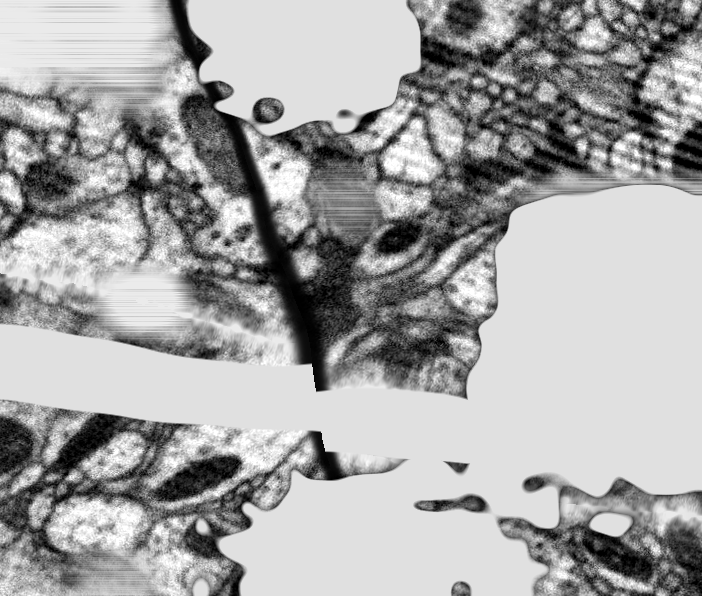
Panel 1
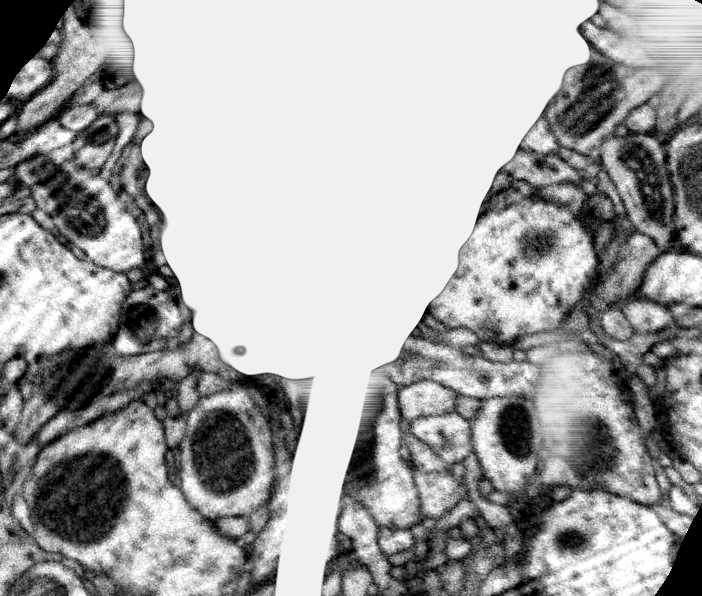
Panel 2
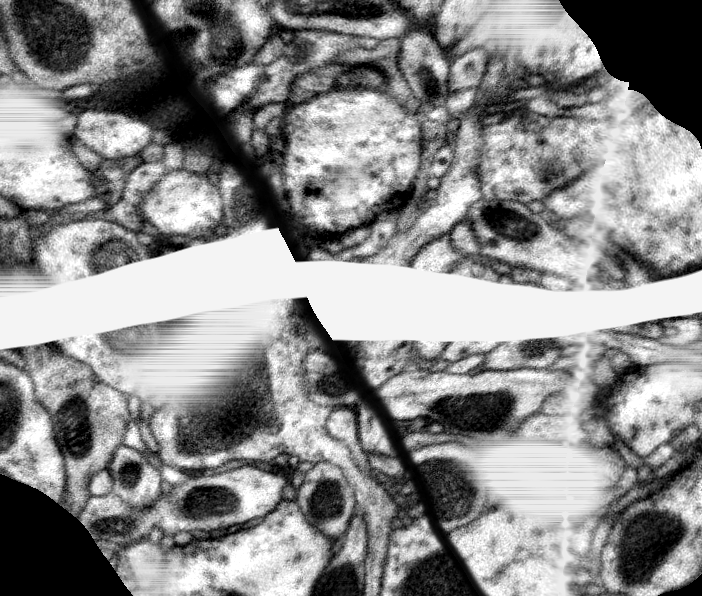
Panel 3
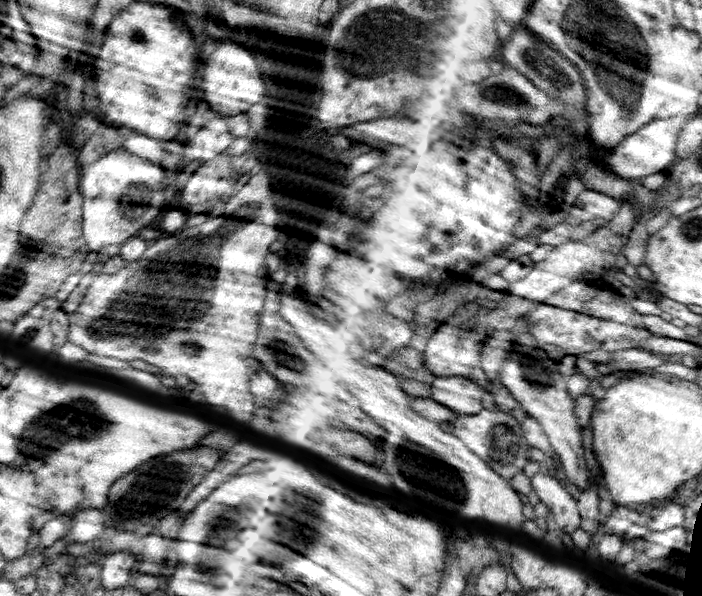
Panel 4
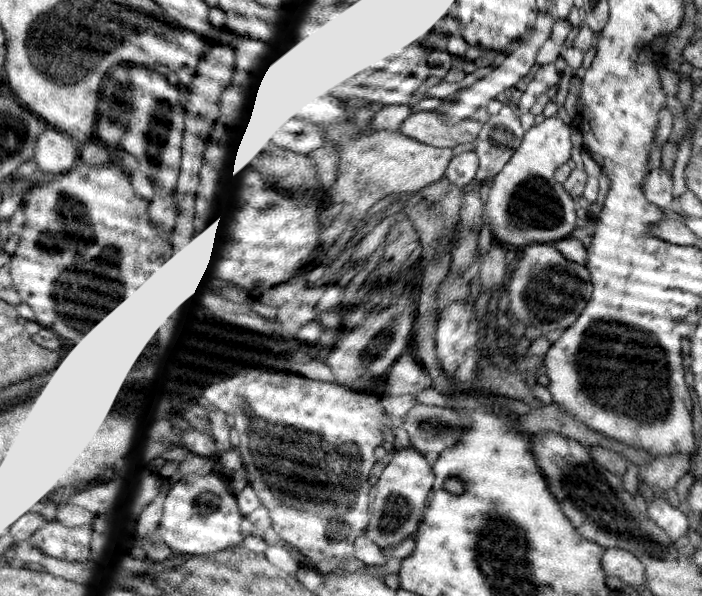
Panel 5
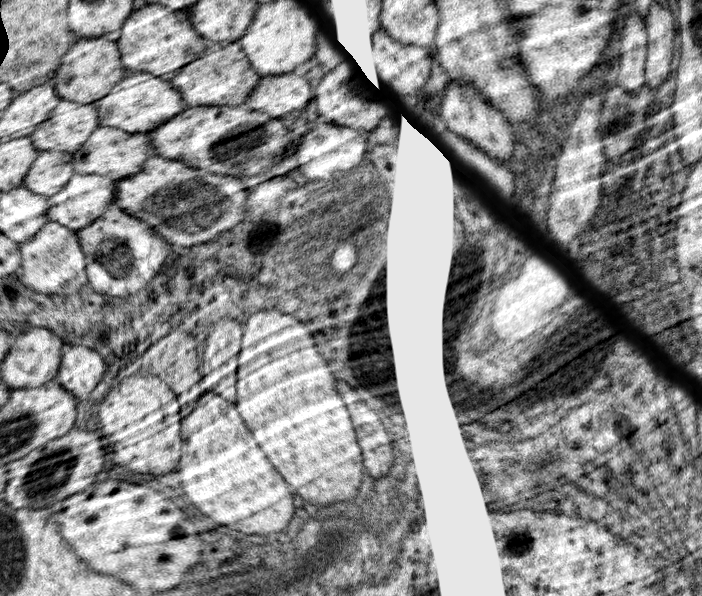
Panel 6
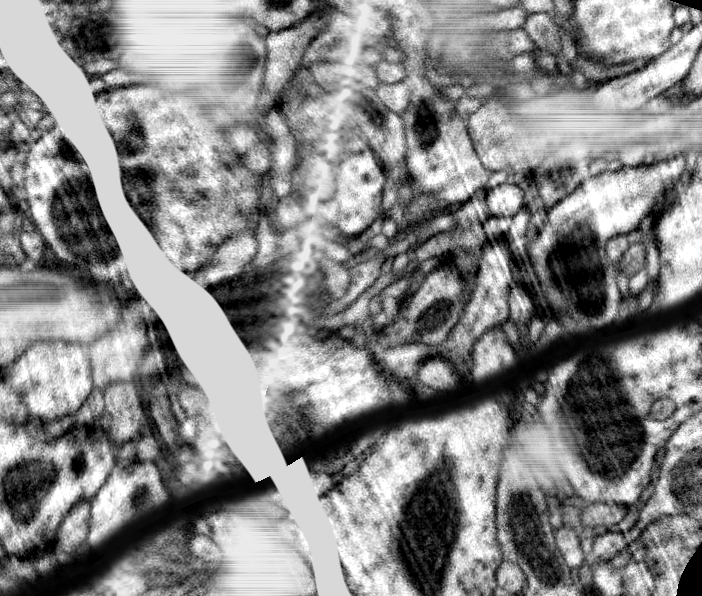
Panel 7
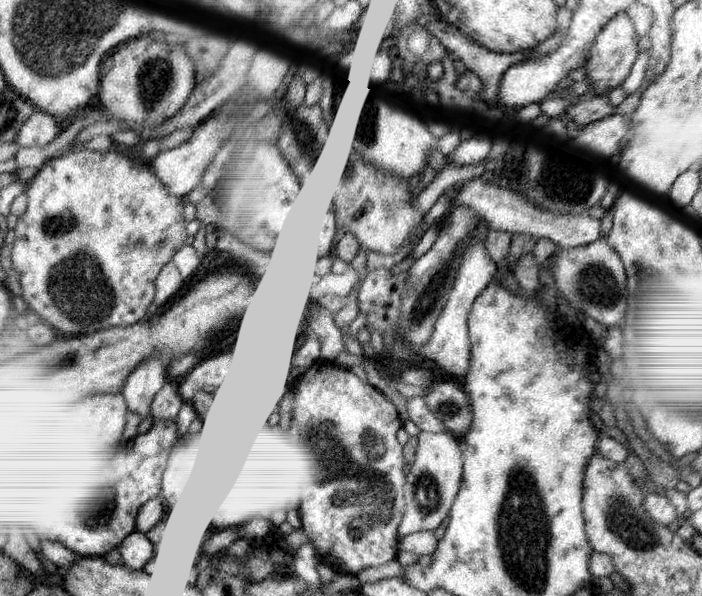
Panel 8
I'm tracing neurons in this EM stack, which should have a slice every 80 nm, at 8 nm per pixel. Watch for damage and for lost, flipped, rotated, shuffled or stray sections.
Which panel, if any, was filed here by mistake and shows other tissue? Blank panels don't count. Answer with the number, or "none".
6

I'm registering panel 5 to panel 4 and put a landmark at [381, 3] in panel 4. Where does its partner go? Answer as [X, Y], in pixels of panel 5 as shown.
[49, 290]

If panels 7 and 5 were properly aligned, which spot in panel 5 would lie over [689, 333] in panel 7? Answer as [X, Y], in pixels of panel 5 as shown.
[693, 257]

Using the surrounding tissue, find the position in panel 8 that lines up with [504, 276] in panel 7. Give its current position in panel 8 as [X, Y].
[483, 232]

